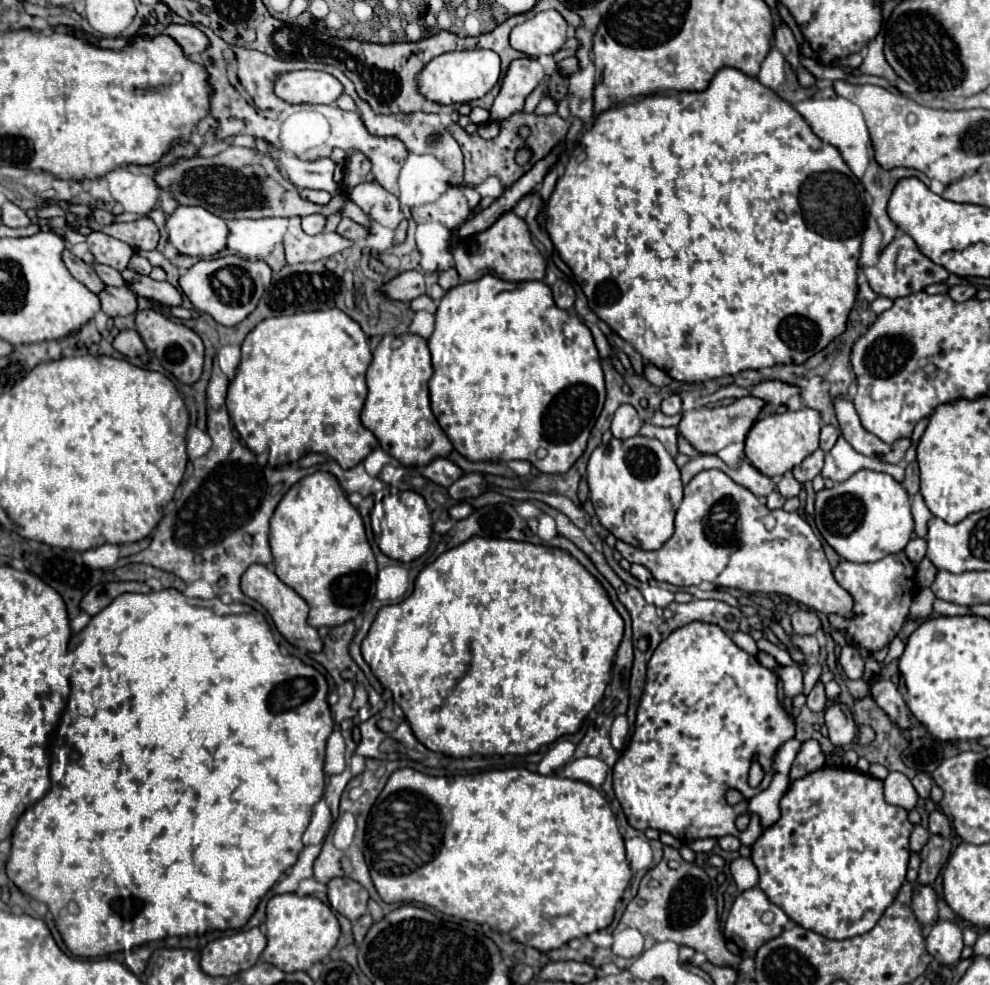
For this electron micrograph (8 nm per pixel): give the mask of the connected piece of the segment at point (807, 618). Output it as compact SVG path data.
M811 609L795 611L791 615L791 623L793 623L793 631L799 633L799 635L813 635L821 627L821 621L819 621L817 613L811 611Z

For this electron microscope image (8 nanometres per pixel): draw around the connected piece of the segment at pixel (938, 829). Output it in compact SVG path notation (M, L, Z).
M931 811L929 813L929 831L937 833L937 835L943 835L943 837L949 837L951 823L949 823L947 815L941 813L941 811Z

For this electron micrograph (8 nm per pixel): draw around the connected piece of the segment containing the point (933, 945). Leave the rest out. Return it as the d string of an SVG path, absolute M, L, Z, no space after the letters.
M937 919L925 937L927 951L943 965L955 965L963 951L961 929L953 921Z

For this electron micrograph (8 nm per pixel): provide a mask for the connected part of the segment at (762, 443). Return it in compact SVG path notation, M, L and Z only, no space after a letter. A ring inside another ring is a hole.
M803 407L799 411L767 415L763 419L757 419L755 425L749 429L745 441L745 455L749 463L763 475L767 477L783 475L819 447L819 431L821 431L821 417L819 413L815 413L815 409Z

